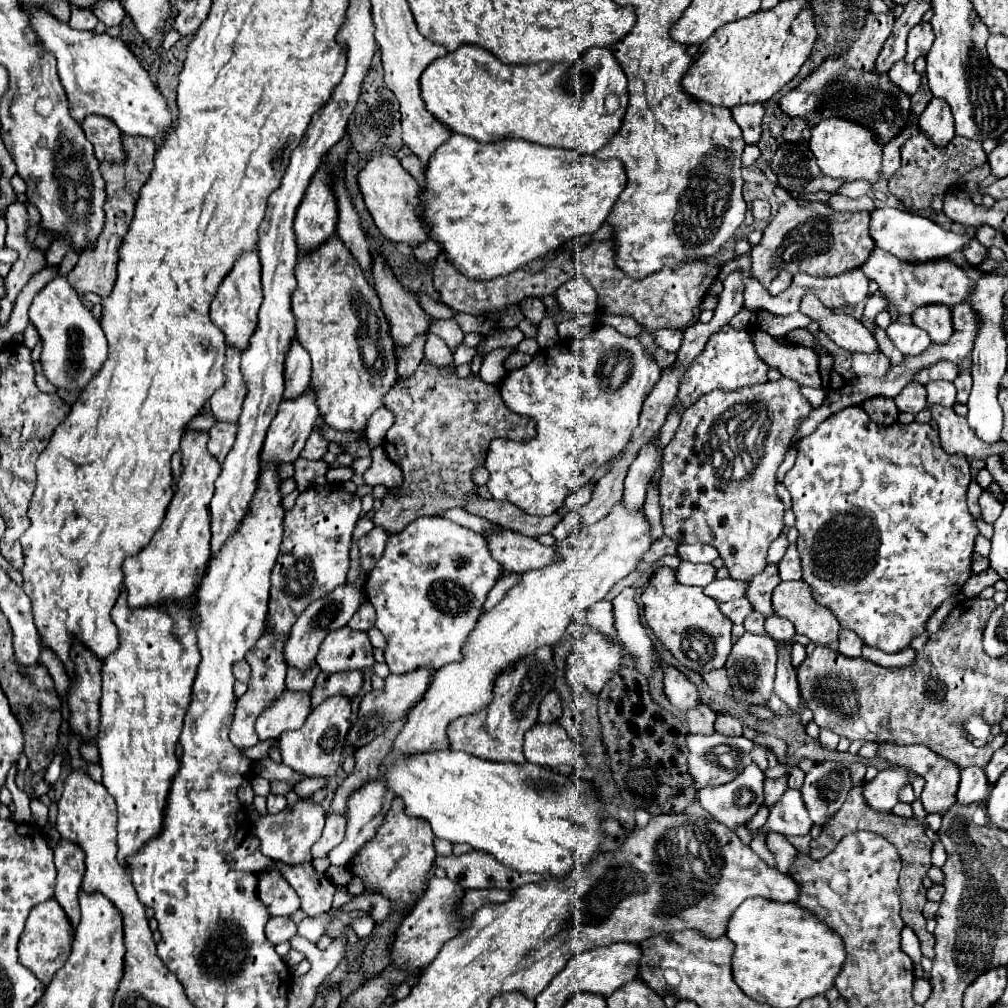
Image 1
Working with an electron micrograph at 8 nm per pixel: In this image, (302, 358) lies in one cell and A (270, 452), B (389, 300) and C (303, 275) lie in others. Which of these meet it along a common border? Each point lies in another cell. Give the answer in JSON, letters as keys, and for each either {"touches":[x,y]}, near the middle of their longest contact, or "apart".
{"A":{"touches":[297,397]},"B":"apart","C":{"touches":[310,359]}}

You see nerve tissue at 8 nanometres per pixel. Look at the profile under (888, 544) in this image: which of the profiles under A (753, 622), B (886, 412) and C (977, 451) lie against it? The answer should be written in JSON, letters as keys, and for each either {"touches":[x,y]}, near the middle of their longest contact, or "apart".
{"A":"apart","B":{"touches":[875,421]},"C":{"touches":[945,450]}}

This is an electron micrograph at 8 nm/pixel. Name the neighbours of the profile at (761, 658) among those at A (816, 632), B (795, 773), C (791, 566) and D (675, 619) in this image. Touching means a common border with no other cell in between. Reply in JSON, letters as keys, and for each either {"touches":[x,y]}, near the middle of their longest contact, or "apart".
{"A":"apart","B":"apart","C":"apart","D":{"touches":[729,653]}}

